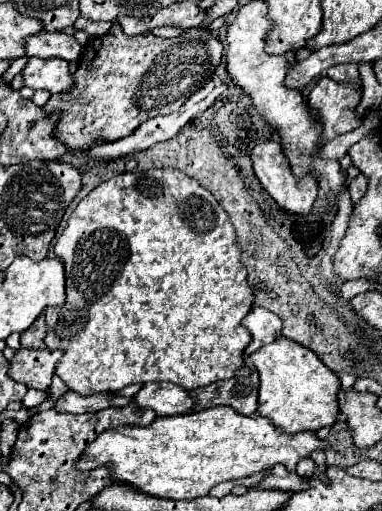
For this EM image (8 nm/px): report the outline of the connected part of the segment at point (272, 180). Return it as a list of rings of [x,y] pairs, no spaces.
[[[265,141],[253,147],[251,151],[251,161],[253,161],[253,169],[257,179],[261,181],[263,189],[277,201],[277,205],[287,211],[287,213],[295,213],[295,215],[307,215],[315,203],[317,197],[317,181],[313,177],[305,177],[301,181],[295,179],[295,175],[291,173],[289,161],[281,151],[281,145],[277,141]]]

